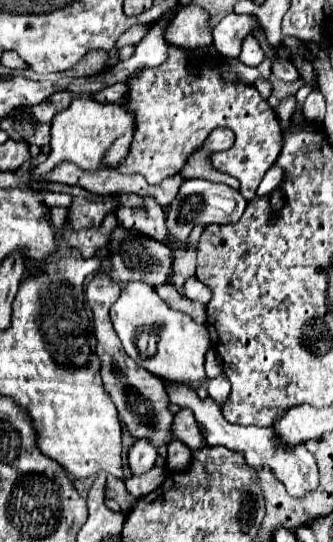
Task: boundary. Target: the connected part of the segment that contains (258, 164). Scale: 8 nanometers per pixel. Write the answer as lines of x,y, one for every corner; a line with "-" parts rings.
172,46
168,62
158,68
144,68
140,74
126,79
130,86
123,102
136,114
134,140
128,158
116,168
124,174
142,174
148,184
160,184
164,178
174,176
186,164
186,158
202,146
202,140
214,128
230,128
236,134
232,150
226,154
212,154
216,170
234,176
240,182
240,194
254,198
256,188
262,182
270,166
274,166
282,150
282,128
276,112
260,96
254,86
226,84
220,72
222,60
202,62
200,68
190,68
188,56
182,48

